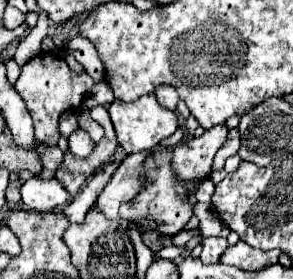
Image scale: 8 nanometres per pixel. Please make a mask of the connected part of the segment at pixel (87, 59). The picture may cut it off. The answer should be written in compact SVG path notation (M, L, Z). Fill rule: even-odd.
M80 35L74 37L74 39L68 43L66 51L74 53L74 57L78 59L78 63L86 69L86 73L88 73L96 83L104 79L104 65L102 65L102 61L100 61L100 57L98 57L96 47L94 47L88 39L84 39L84 37L80 37Z

